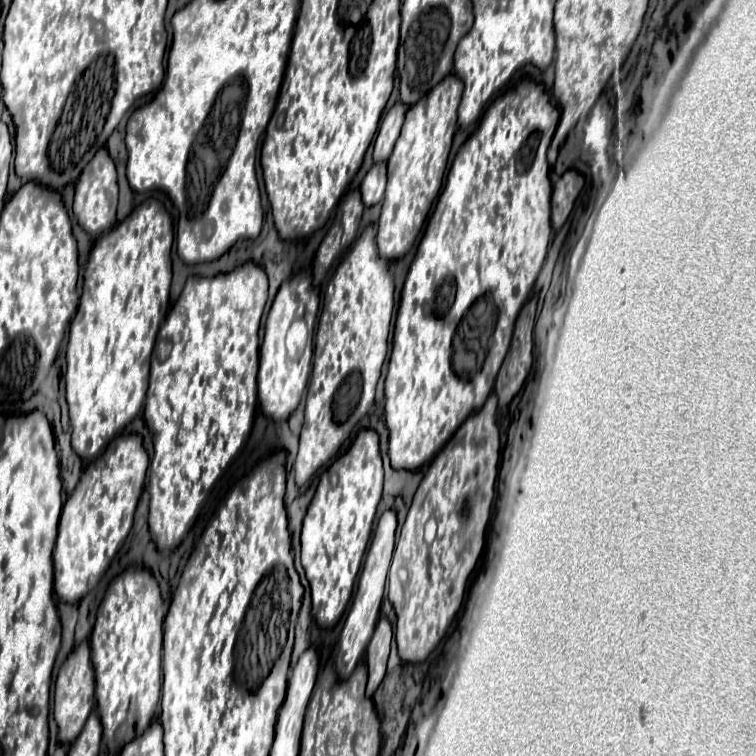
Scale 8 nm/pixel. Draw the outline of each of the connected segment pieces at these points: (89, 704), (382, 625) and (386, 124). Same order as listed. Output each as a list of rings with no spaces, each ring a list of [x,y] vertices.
[[[83,641],[67,655],[67,659],[63,661],[63,665],[57,673],[57,679],[55,679],[55,711],[53,713],[55,713],[55,721],[59,725],[59,741],[63,745],[69,745],[83,729],[85,719],[95,705],[93,689],[95,689],[95,679],[93,679],[89,643]]]
[[[381,617],[377,627],[375,627],[375,635],[371,637],[371,643],[367,647],[367,667],[369,667],[369,683],[367,683],[367,695],[371,697],[375,693],[375,689],[379,687],[383,675],[385,675],[385,667],[387,667],[387,657],[389,657],[389,645],[391,645],[391,623],[387,617]]]
[[[395,103],[383,115],[383,119],[379,123],[377,137],[375,137],[375,149],[373,149],[373,159],[375,161],[387,161],[389,159],[389,155],[393,151],[393,145],[395,145],[395,141],[399,137],[405,111],[407,111],[407,107],[403,103]]]

